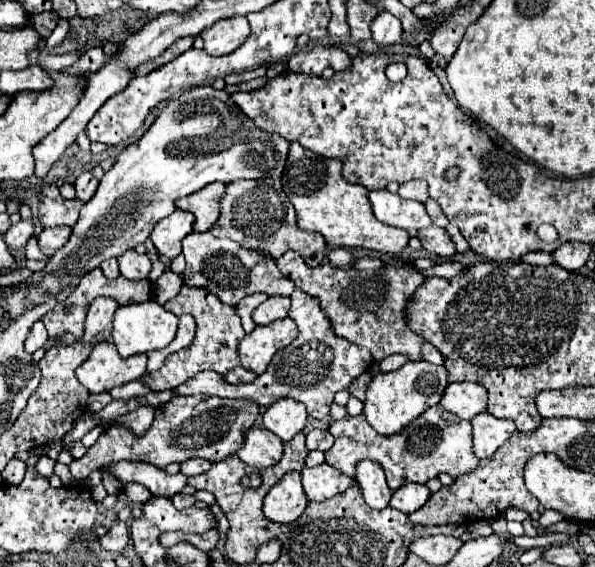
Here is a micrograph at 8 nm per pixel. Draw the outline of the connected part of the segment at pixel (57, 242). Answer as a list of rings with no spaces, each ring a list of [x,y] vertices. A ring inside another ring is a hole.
[[[71,227],[43,229],[41,235],[37,237],[37,241],[39,241],[39,249],[41,249],[45,255],[51,257],[57,249],[61,249],[61,247],[69,241],[69,235],[71,235]]]

